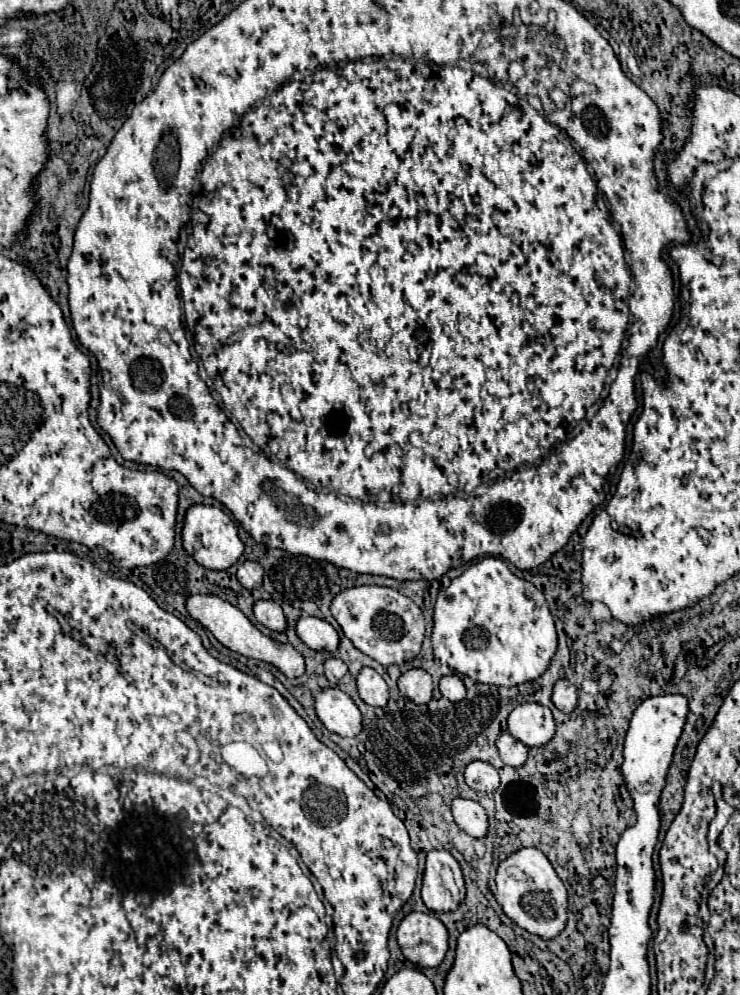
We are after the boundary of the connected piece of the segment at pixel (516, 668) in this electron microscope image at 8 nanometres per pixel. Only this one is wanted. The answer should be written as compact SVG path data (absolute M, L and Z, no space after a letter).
M501 558L475 562L439 592L431 642L441 664L475 682L497 686L515 686L539 678L557 650L555 624L543 592L517 578Z

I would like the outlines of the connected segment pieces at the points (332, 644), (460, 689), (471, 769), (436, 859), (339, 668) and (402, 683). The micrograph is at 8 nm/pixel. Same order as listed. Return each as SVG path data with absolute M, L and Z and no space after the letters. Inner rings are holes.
M303 616L297 620L295 624L297 636L311 648L311 650L327 650L333 652L339 646L339 636L335 632L335 628L325 622L319 620L315 616Z
M457 674L443 676L441 682L439 682L439 690L451 702L459 702L465 696L465 686L463 686L463 682L461 682L461 678Z
M475 760L465 766L465 782L479 792L495 792L499 786L499 774L491 764Z
M431 850L427 854L421 898L423 898L425 906L433 912L453 912L463 902L463 898L465 898L463 874L461 874L461 868L459 868L457 860L451 854L447 854L447 850ZM443 866L451 868L457 892L451 892L451 890L445 888L443 876L441 876Z
M333 656L323 662L323 668L325 668L327 680L333 682L333 684L337 684L347 674L347 664L343 660L339 660L339 658L333 658Z
M411 668L399 676L399 694L415 704L427 704L433 696L433 680L423 668Z

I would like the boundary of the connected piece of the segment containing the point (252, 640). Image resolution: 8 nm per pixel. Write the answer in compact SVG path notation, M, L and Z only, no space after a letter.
M195 594L195 596L187 598L185 608L191 614L191 618L195 618L199 624L203 624L225 648L229 648L241 656L247 656L247 658L269 662L275 668L279 668L287 678L297 678L305 672L303 656L291 644L281 644L281 642L265 636L255 624L251 624L251 620L237 606L229 604L227 600L223 600L215 594Z

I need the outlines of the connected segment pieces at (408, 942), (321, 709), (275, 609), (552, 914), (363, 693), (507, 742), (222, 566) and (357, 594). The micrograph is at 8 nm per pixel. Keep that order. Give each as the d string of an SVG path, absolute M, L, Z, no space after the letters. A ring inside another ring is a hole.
M411 912L399 922L397 942L403 956L419 968L439 966L449 948L443 922L423 912Z
M321 688L313 698L315 712L329 732L355 736L361 730L361 712L345 692L339 688Z
M257 600L253 604L253 614L259 624L267 626L269 630L281 632L285 628L285 616L281 606L275 600Z
M519 848L509 854L499 866L495 874L497 884L497 902L517 926L525 928L531 934L539 934L541 938L557 936L567 922L567 890L559 876L555 874L551 862L537 848ZM525 898L525 908L523 908Z
M361 668L357 674L357 690L363 702L369 706L385 706L389 700L389 688L385 680L373 668Z
M507 732L499 734L499 738L495 740L495 746L497 746L497 750L499 750L501 760L503 760L507 766L519 768L519 766L525 764L525 760L527 760L527 748L525 748L519 740L511 738L511 734L507 734Z
M193 504L185 514L181 540L183 540L185 552L189 556L193 556L197 564L201 564L203 568L209 568L209 570L227 570L243 554L243 544L237 536L237 528L235 528L233 520L215 506Z
M353 586L337 594L331 602L331 614L341 626L343 634L355 644L357 650L371 656L383 666L403 664L417 656L423 636L425 618L419 606L387 586Z

